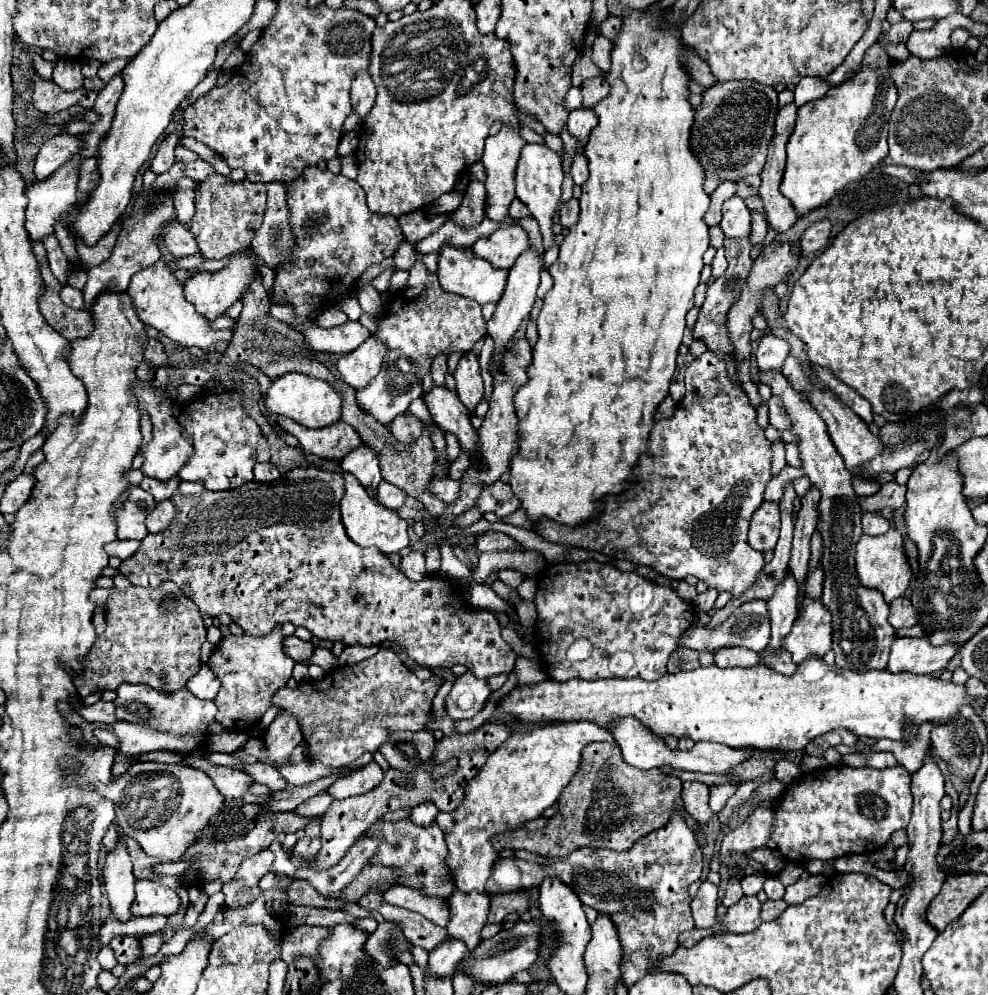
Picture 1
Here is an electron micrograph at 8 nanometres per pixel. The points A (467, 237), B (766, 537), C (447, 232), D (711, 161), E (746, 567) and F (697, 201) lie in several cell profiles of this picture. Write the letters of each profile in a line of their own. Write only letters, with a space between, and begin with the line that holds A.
A C
B
D
E
F

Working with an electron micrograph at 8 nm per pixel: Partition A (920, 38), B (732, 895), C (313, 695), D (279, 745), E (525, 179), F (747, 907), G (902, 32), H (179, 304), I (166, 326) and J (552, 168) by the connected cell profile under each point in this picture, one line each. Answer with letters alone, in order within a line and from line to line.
A
B
C
D
E J
F
G
H I

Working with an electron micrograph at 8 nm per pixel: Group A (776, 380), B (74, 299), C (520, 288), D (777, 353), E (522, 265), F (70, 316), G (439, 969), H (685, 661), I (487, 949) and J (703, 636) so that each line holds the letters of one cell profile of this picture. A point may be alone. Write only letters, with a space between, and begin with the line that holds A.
A
B
C E
D
F
G
H
I
J

